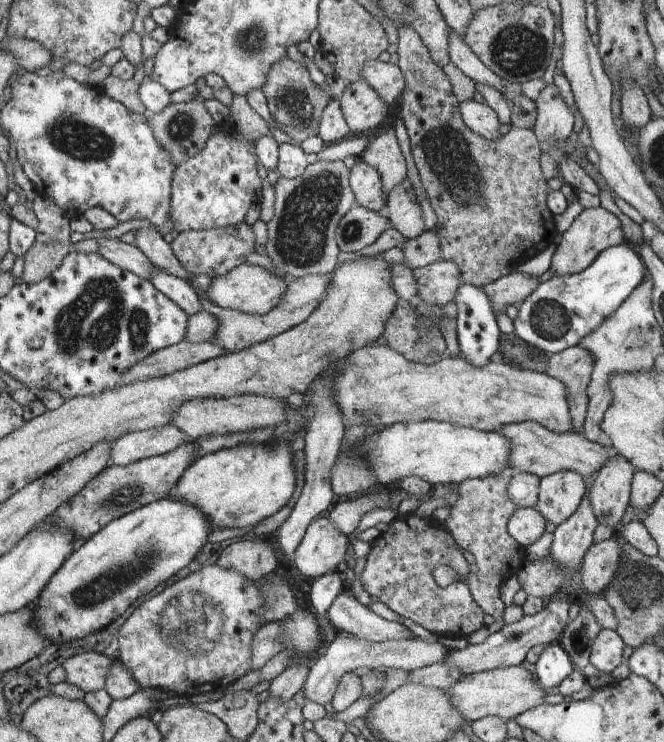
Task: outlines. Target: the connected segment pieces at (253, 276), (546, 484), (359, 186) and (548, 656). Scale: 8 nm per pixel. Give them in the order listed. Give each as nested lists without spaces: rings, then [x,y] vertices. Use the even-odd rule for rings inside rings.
[[[242,263],[233,268],[228,275],[213,278],[212,283],[206,291],[207,299],[219,306],[246,312],[246,314],[268,314],[285,298],[286,291],[289,290],[289,281],[283,276],[278,276],[276,272],[270,272],[268,268],[256,264]]]
[[[560,471],[541,477],[540,498],[536,509],[552,524],[564,523],[581,507],[588,483],[581,473]]]
[[[356,158],[356,164],[349,170],[349,184],[356,196],[355,204],[376,212],[386,207],[388,196],[385,193],[382,176],[373,165]]]
[[[558,642],[545,645],[535,668],[538,680],[548,691],[554,691],[575,669],[569,653]]]

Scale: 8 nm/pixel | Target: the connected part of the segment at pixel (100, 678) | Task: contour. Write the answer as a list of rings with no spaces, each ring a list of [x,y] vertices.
[[[94,651],[67,656],[61,666],[66,670],[67,682],[87,693],[105,688],[113,662],[109,656]]]

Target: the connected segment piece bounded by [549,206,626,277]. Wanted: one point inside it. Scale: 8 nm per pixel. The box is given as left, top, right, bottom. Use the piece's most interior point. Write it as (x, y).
(595, 229)

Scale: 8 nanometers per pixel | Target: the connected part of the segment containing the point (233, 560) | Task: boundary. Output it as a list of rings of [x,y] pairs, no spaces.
[[[264,538],[234,542],[222,550],[215,564],[242,572],[246,580],[255,582],[269,576],[276,568],[276,552]]]

